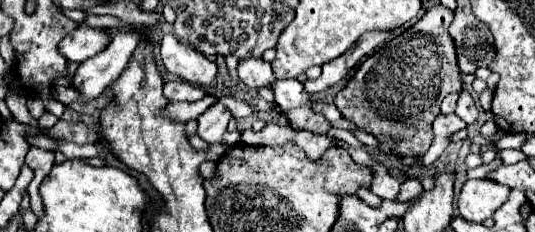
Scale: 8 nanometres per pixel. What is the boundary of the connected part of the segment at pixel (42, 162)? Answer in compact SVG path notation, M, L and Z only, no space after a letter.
M33 147L33 149L29 149L29 155L27 155L25 163L27 163L27 165L33 169L33 173L35 173L33 181L31 181L29 187L27 187L27 191L29 191L29 195L31 195L31 209L33 209L37 215L41 215L43 209L41 209L41 199L39 199L37 189L39 189L43 177L51 171L51 167L53 167L53 163L55 163L55 155L53 155L53 151L45 151L45 149Z

